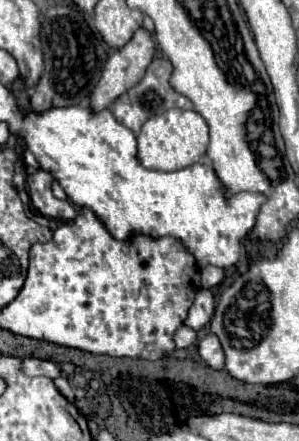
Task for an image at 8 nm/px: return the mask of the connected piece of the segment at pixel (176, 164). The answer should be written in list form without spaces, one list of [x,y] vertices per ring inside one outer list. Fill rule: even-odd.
[[[171,108],[161,116],[149,118],[139,136],[139,160],[145,168],[151,170],[161,170],[161,172],[173,172],[181,170],[185,166],[191,166],[199,162],[201,156],[205,156],[207,144],[209,144],[209,128],[207,122],[203,120],[201,114],[195,110],[181,110],[181,108]]]

